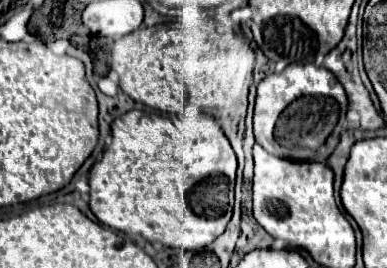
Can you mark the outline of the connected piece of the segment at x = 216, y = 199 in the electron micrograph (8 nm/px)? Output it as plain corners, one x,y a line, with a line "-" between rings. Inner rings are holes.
132,110
119,115
111,125
113,143
103,159
89,173
89,209
107,227
127,235
141,235
151,243
177,249
203,249
213,243
227,227
233,211
235,153
223,135
223,129
211,115
177,117
158,112

